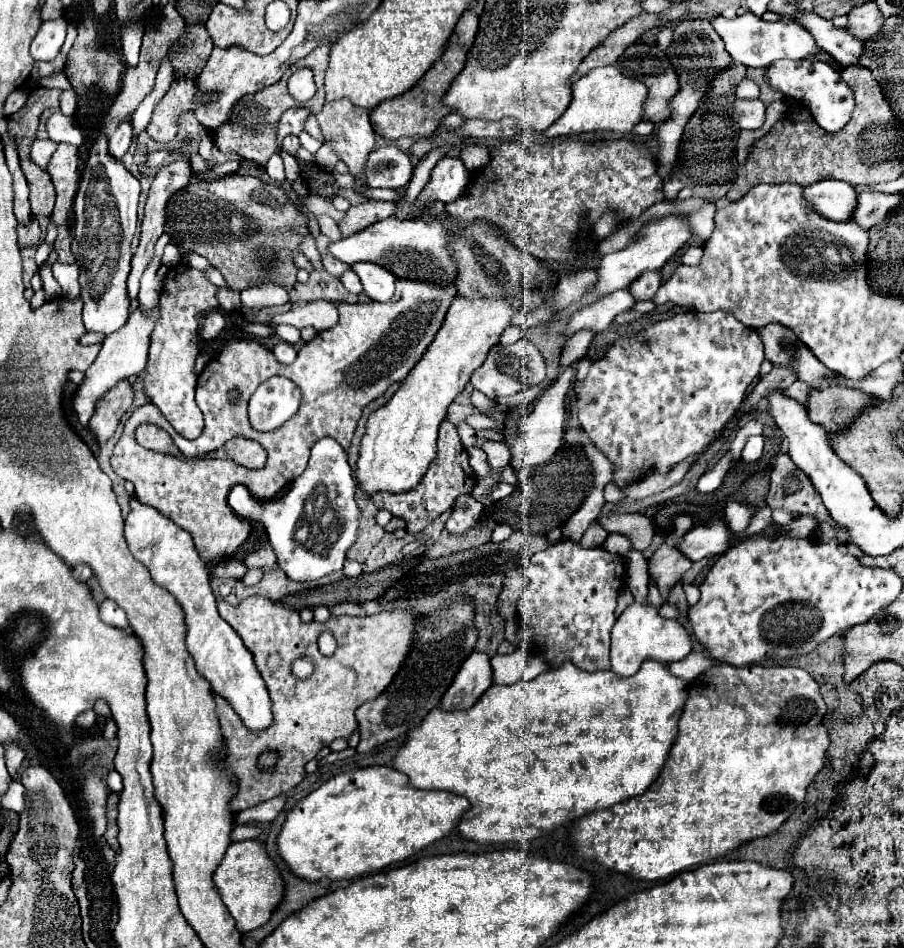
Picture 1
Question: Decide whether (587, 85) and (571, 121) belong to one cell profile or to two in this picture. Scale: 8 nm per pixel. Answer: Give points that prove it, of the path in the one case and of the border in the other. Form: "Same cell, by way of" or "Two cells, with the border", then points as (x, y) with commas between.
Same cell, by way of (585, 103)

